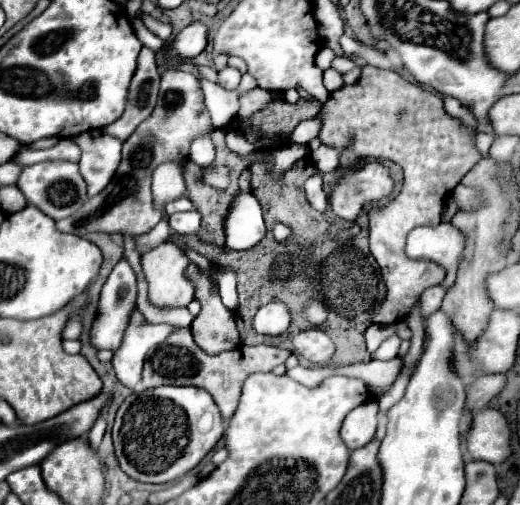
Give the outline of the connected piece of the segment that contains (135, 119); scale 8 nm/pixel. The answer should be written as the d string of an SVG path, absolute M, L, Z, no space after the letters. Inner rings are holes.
M149 48L141 50L139 60L137 60L137 70L133 74L129 90L131 92L129 92L127 108L123 116L117 122L103 128L105 134L113 134L115 138L121 138L121 140L127 140L133 134L133 130L147 116L151 116L155 108L157 94L159 94L159 72L157 72L153 50Z

